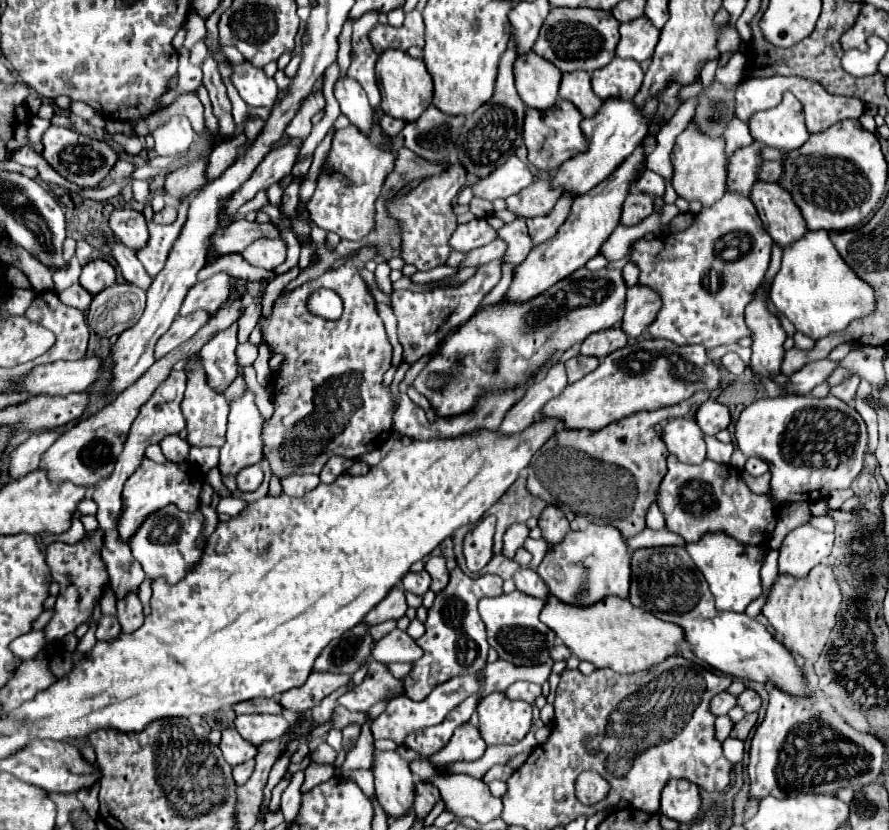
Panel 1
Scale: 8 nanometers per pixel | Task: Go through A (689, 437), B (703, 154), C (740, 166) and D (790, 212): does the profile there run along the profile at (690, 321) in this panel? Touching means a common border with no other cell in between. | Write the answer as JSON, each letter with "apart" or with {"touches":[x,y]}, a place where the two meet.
{"A":"apart","B":{"touches":[715,202]},"C":{"touches":[738,193]},"D":{"touches":[760,219]}}

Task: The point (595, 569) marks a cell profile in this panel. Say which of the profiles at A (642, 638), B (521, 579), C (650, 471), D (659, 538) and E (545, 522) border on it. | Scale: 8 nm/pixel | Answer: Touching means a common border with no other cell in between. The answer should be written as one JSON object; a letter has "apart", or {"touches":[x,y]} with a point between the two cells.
{"A":{"touches":[586,604]},"B":{"touches":[543,581]},"C":{"touches":[609,524]},"D":{"touches":[627,544]},"E":{"touches":[561,540]}}

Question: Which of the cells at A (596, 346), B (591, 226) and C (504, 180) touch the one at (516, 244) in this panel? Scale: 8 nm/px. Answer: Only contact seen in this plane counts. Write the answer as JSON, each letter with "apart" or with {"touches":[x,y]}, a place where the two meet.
{"A":"apart","B":{"touches":[525,257]},"C":"apart"}

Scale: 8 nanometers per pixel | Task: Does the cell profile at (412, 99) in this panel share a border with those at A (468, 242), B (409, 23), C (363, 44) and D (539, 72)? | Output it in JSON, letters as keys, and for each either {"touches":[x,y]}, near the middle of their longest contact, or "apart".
{"A":"apart","B":{"touches":[394,48]},"C":{"touches":[376,81]},"D":"apart"}

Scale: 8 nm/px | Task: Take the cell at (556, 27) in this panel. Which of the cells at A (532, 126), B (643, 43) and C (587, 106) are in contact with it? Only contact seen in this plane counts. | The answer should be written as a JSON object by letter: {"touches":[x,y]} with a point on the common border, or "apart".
{"A":"apart","B":{"touches":[618,39]},"C":{"touches":[576,71]}}

